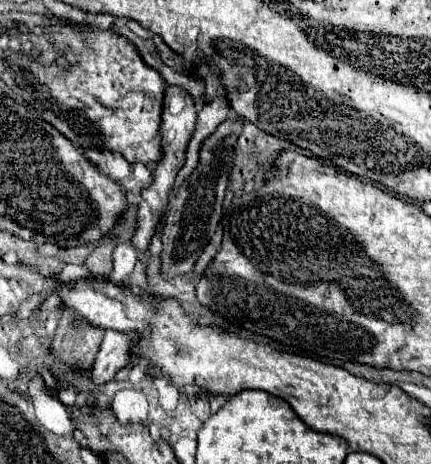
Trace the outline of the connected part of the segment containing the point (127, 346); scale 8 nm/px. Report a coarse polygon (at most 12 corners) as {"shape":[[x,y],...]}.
{"shape":[[107,330],[91,368],[103,386],[135,360],[139,332]]}

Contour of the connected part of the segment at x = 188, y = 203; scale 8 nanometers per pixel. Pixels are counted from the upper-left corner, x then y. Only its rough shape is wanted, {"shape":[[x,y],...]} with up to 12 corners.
{"shape":[[225,120],[199,148],[161,232],[161,278],[211,242],[243,130]]}

